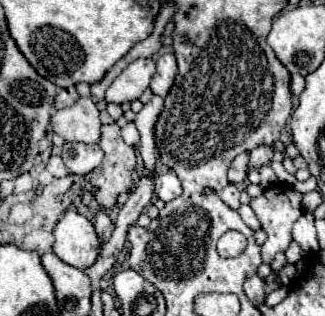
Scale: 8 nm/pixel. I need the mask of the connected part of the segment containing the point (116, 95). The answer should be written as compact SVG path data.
M140 58L128 64L128 68L106 90L106 102L124 104L138 100L140 94L148 88L154 74L156 74L156 64L152 58Z

